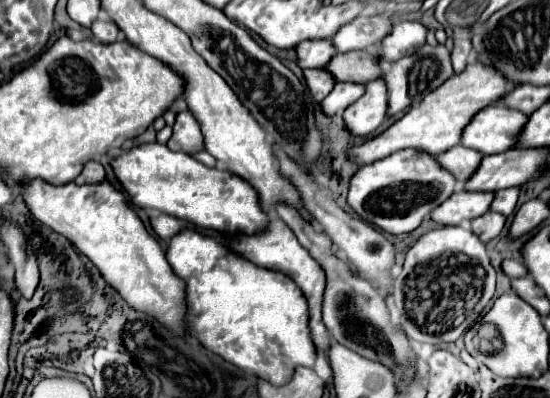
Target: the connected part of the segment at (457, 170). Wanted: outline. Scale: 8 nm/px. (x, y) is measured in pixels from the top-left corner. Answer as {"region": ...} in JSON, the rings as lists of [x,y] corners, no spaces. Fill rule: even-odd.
{"region":[[[457,144],[451,150],[439,154],[435,160],[443,170],[451,172],[453,178],[465,182],[465,178],[469,178],[469,174],[477,168],[477,162],[481,162],[481,158],[483,158],[481,152]]]}

